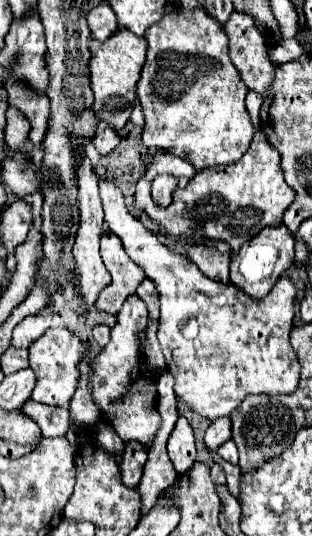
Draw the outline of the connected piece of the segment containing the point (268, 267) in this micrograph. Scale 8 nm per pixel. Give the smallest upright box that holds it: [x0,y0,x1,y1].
[231,226,293,298]

